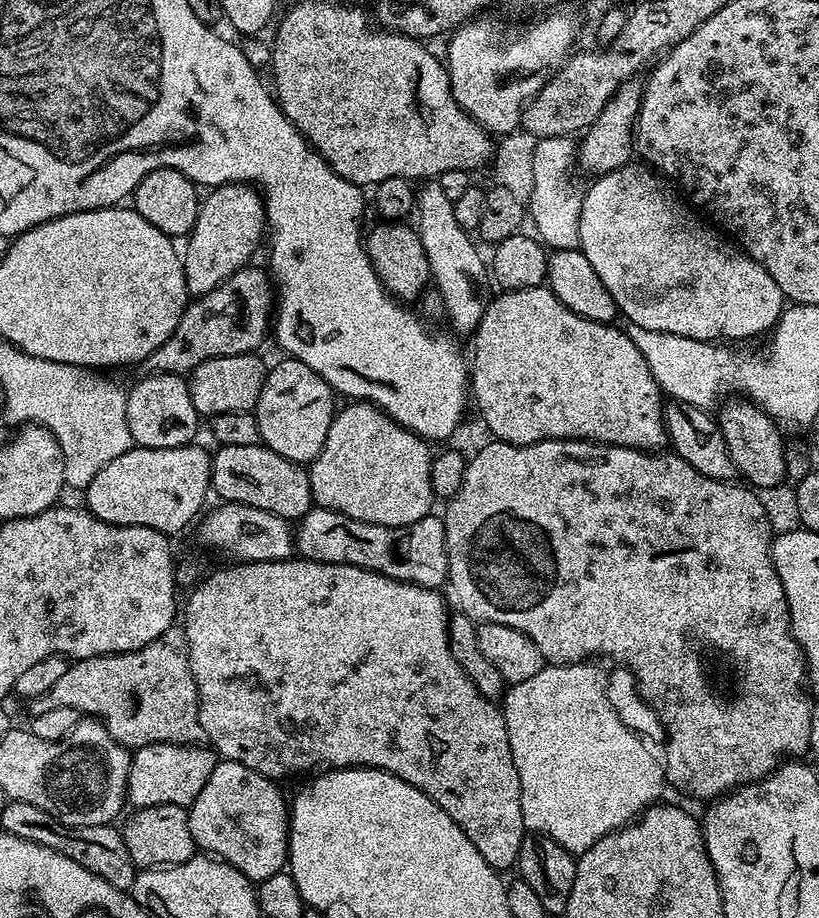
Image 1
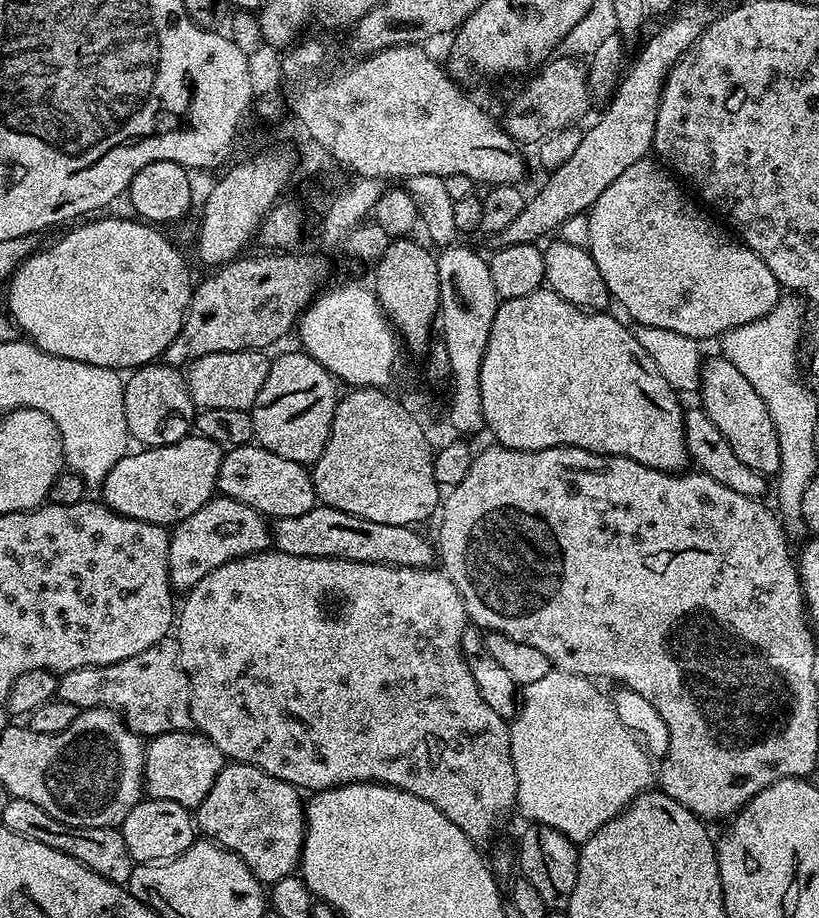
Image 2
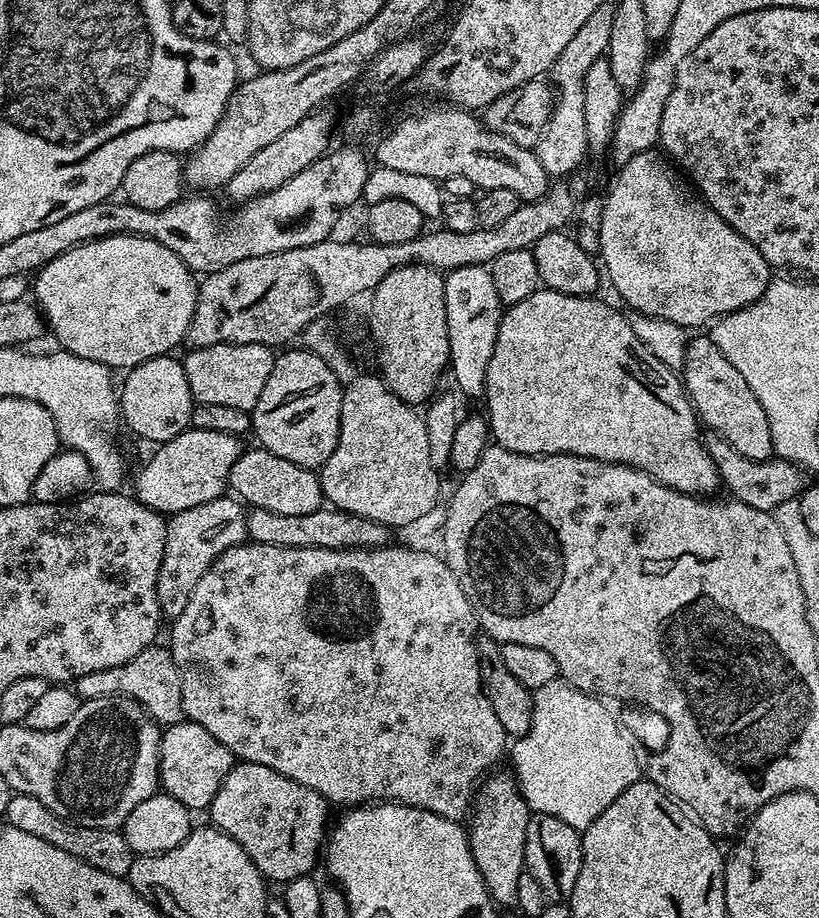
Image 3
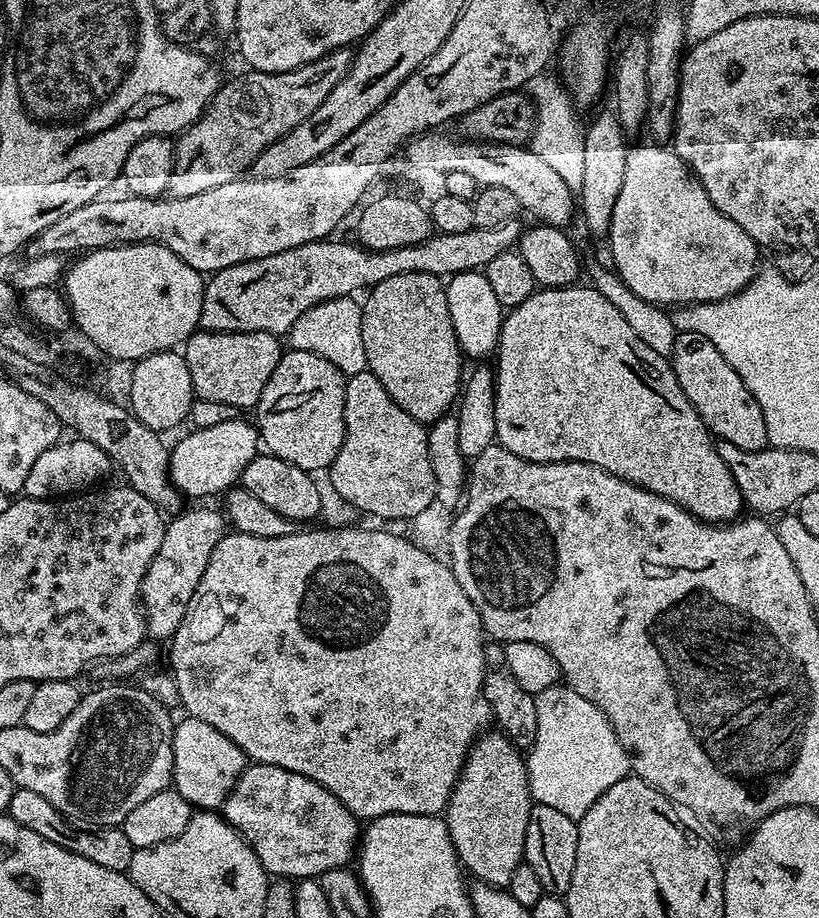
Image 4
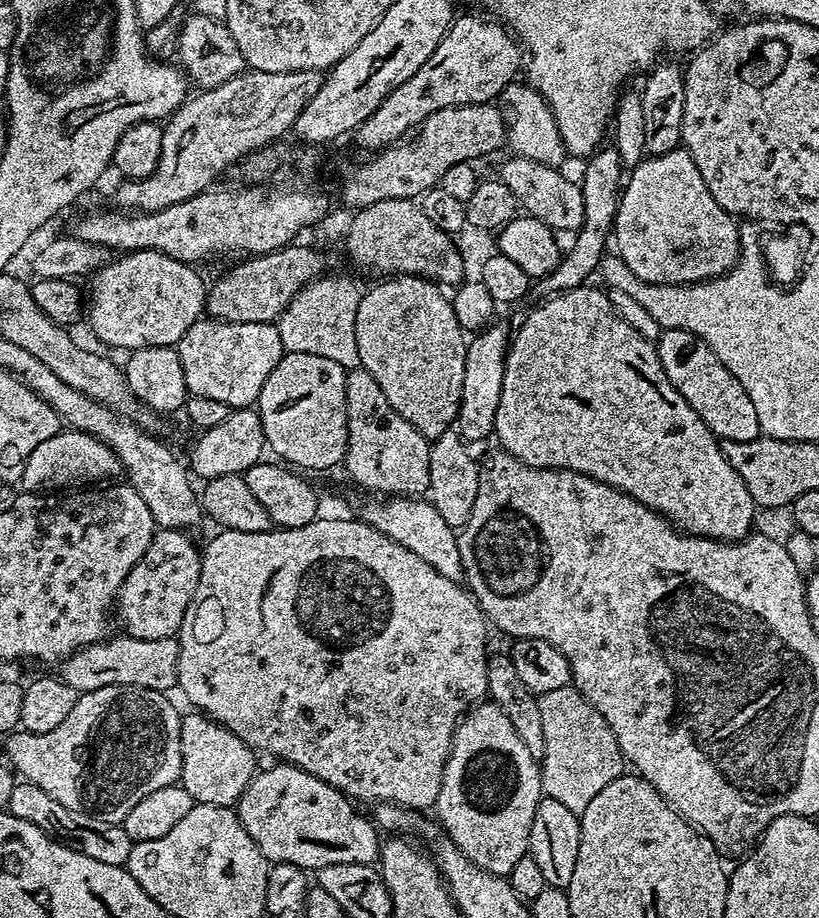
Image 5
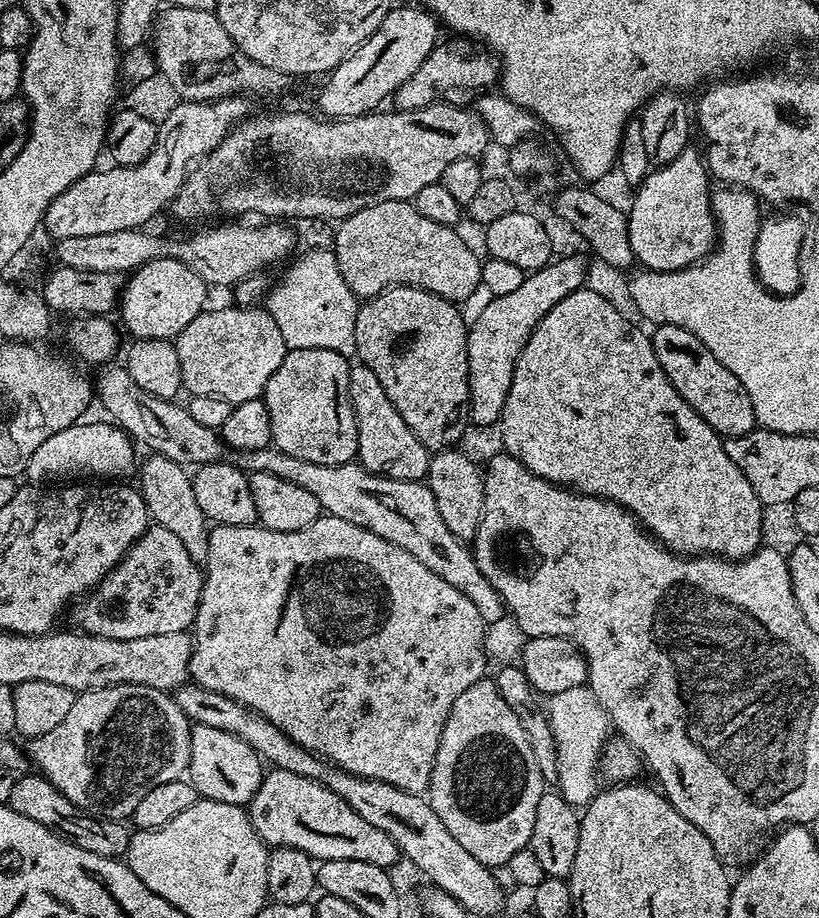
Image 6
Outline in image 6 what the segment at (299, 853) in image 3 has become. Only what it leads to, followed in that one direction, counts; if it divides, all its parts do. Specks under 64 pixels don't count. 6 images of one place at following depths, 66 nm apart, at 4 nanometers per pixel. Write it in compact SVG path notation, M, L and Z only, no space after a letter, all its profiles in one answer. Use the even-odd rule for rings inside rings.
M272 768L265 771L264 781L258 786L252 801L246 805L246 811L260 839L272 848L302 850L317 862L350 858L389 870L395 869L395 864L402 860L400 847L394 838L390 838L390 834L366 822L362 814L338 798L338 794L334 794L334 790L330 790L326 784L302 774L290 774L290 770Z

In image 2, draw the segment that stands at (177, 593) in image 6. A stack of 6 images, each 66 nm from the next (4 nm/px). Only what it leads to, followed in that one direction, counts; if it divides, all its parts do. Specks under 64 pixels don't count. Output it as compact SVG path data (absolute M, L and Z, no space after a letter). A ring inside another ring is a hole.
M217 495L194 510L190 518L171 529L168 537L168 581L177 593L187 594L210 570L240 556L267 552L272 544L270 524L265 517L242 502Z

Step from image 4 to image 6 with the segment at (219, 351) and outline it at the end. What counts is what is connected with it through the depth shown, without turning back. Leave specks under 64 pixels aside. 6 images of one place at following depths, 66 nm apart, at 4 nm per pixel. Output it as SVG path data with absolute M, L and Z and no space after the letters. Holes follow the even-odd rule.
M231 306L232 308L212 308L202 311L196 315L194 322L190 322L190 326L186 326L186 330L182 330L174 337L174 343L178 350L178 366L182 366L182 388L185 393L201 396L202 394L210 394L214 398L226 398L226 402L230 402L234 406L242 402L250 402L251 400L261 399L266 390L266 382L270 382L270 374L274 374L274 370L278 370L278 366L282 366L282 358L289 352L286 342L283 341L282 331L278 330L278 325L274 322L271 314L260 306Z

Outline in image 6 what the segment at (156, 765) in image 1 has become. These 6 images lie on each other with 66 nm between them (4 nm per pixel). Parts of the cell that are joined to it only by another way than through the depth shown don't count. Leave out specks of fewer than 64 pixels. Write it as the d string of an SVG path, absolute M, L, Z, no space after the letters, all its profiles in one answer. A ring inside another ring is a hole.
M192 724L190 762L188 763L186 778L194 786L197 797L213 800L214 802L246 806L252 801L254 794L258 792L258 786L264 781L265 771L265 761L261 760L260 755L250 745L242 742L242 738L238 738L226 730L214 730L214 726Z

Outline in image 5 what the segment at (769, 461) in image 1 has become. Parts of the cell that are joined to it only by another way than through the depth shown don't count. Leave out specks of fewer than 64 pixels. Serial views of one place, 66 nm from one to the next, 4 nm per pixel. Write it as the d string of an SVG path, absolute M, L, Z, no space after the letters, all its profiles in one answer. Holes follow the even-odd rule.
M665 328L655 345L662 370L666 370L666 378L670 378L674 390L686 398L690 410L706 422L717 440L744 443L760 439L762 433L758 426L758 413L750 402L750 394L742 390L742 382L738 382L738 378L734 378L722 362L718 362L718 354L710 350L702 338L686 330Z

